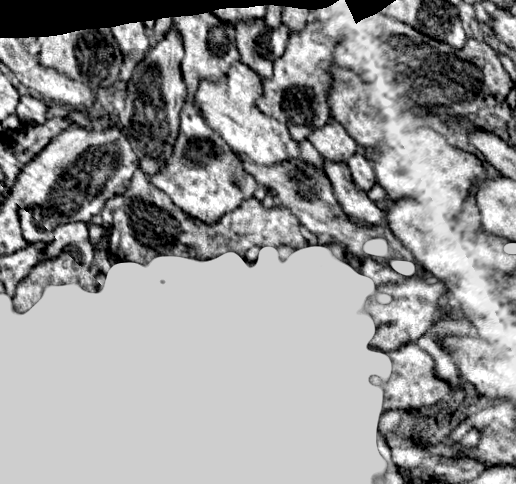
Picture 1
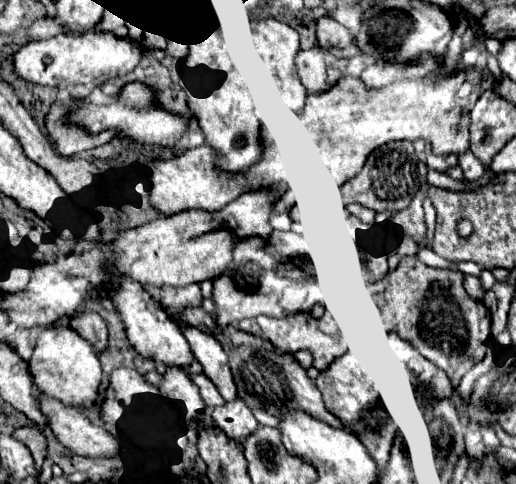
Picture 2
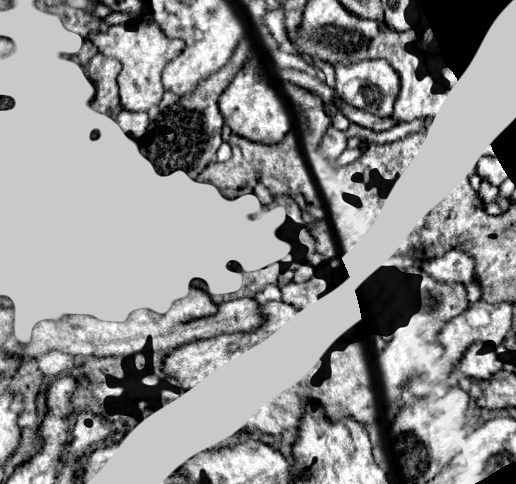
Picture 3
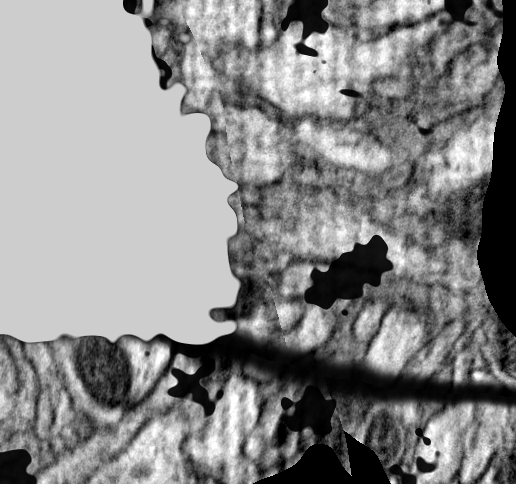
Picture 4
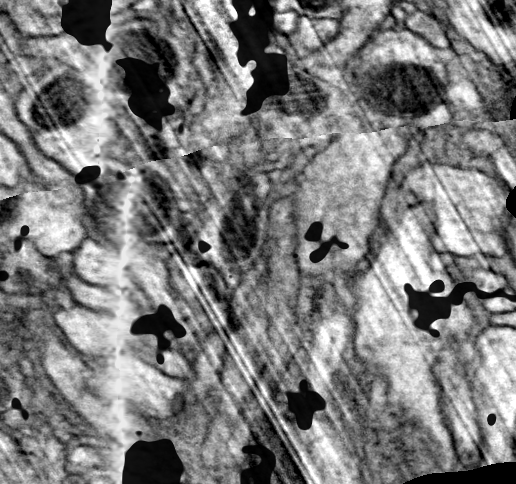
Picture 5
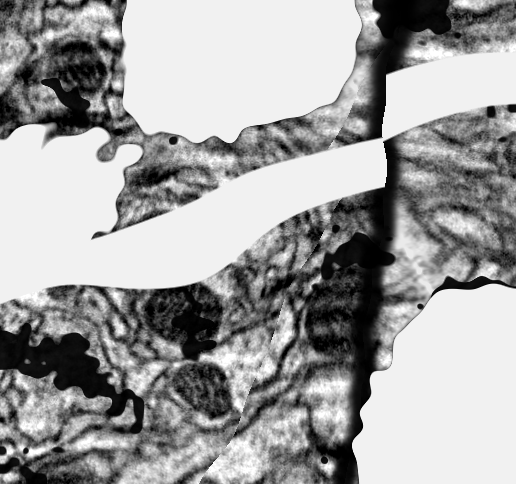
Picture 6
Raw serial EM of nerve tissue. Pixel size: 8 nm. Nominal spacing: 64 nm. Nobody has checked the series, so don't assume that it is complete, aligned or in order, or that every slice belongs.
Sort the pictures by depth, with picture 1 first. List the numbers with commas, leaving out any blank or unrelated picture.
1, 2, 3, 4, 5, 6

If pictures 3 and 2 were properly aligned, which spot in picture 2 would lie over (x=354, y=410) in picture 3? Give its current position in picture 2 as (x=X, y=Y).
(x=305, y=115)

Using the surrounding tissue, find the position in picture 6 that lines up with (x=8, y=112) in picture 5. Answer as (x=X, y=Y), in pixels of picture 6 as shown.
(x=213, y=439)

